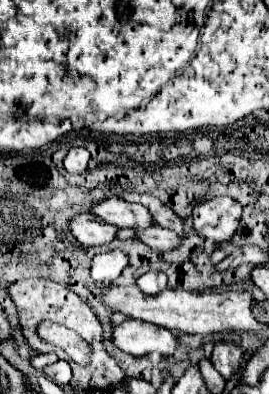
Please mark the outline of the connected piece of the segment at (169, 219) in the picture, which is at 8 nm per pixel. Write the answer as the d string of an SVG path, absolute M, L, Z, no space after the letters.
M123 193L121 195L123 199L127 199L127 201L137 201L137 203L141 203L141 205L145 205L145 207L149 207L151 209L151 213L153 213L153 219L161 225L161 227L165 227L165 229L171 229L171 231L175 231L179 237L185 237L185 221L175 213L175 211L171 211L167 205L163 205L163 203L159 203L159 199L157 197L149 197L149 195L137 195L137 193Z

